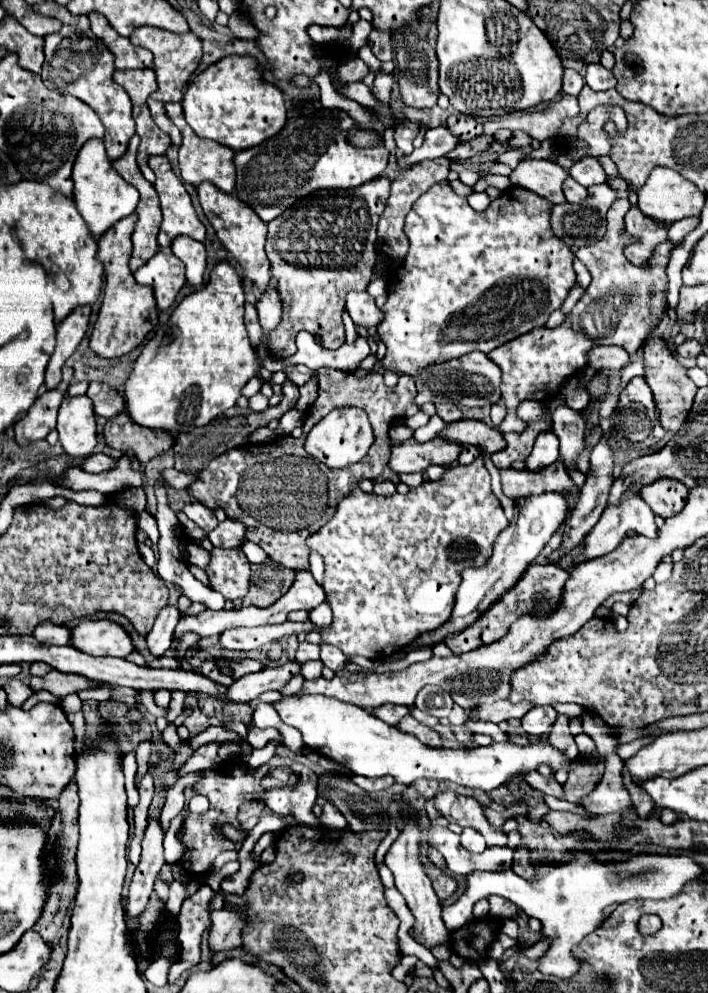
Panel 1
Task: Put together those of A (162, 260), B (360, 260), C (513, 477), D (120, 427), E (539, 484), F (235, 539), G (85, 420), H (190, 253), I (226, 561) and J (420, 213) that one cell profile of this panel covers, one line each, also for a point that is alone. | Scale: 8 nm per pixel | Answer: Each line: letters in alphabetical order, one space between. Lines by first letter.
A
B
C E
D
F
G
H
I
J

